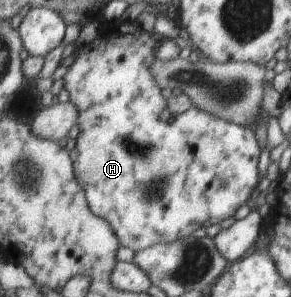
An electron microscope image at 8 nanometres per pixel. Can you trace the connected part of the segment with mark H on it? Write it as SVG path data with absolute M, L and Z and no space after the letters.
M133 20L107 22L107 26L98 27L97 36L93 42L85 44L78 50L79 56L63 78L65 80L64 88L69 93L69 101L80 112L78 124L81 132L76 139L75 148L70 152L76 180L83 188L89 209L93 214L103 218L112 227L121 247L129 248L135 252L147 249L156 243L173 244L182 237L189 237L201 227L207 229L214 224L220 224L227 218L231 218L242 205L252 203L255 200L257 186L259 186L261 180L258 165L262 150L253 128L237 125L214 116L196 105L183 113L173 114L171 112L162 96L161 88L158 87L149 71L149 66L155 59L154 48L156 43L151 35Z

